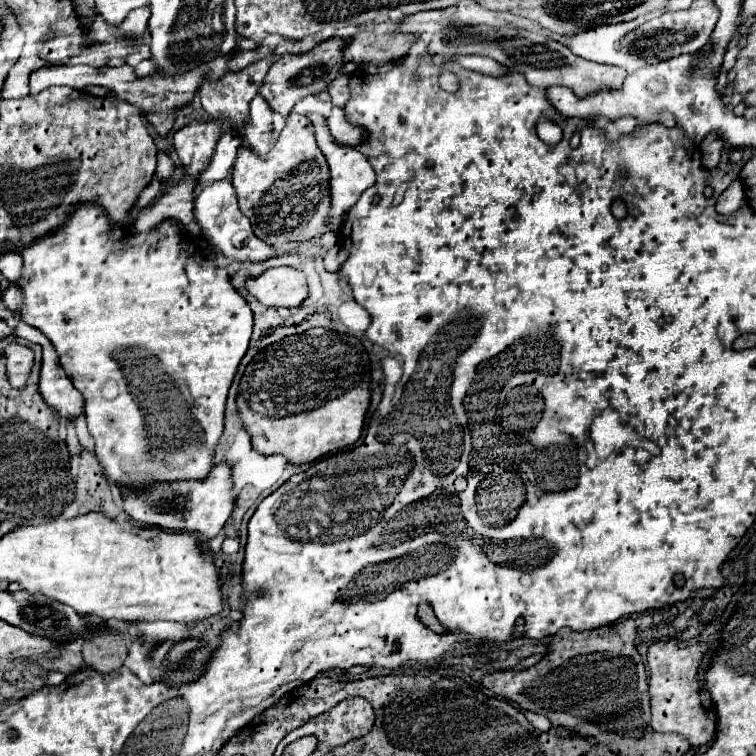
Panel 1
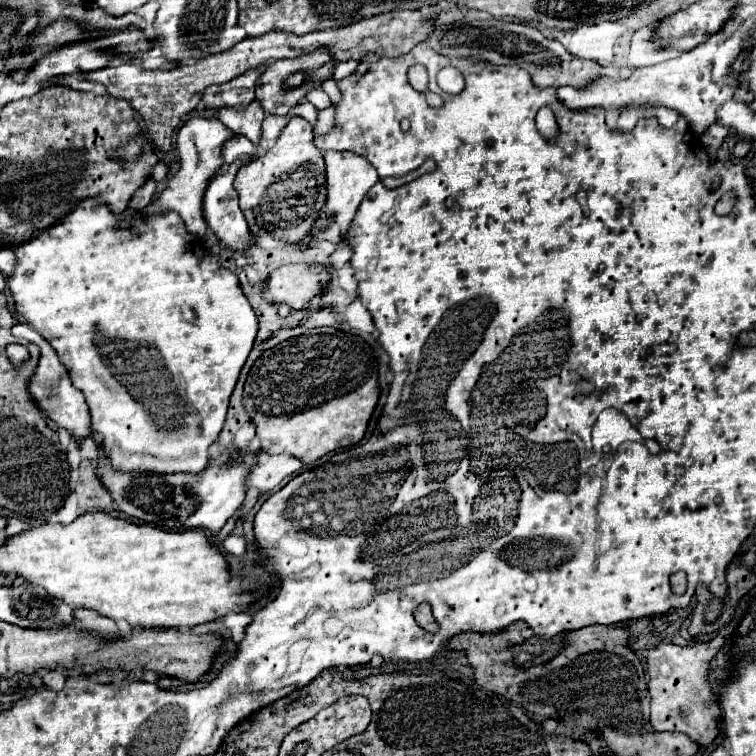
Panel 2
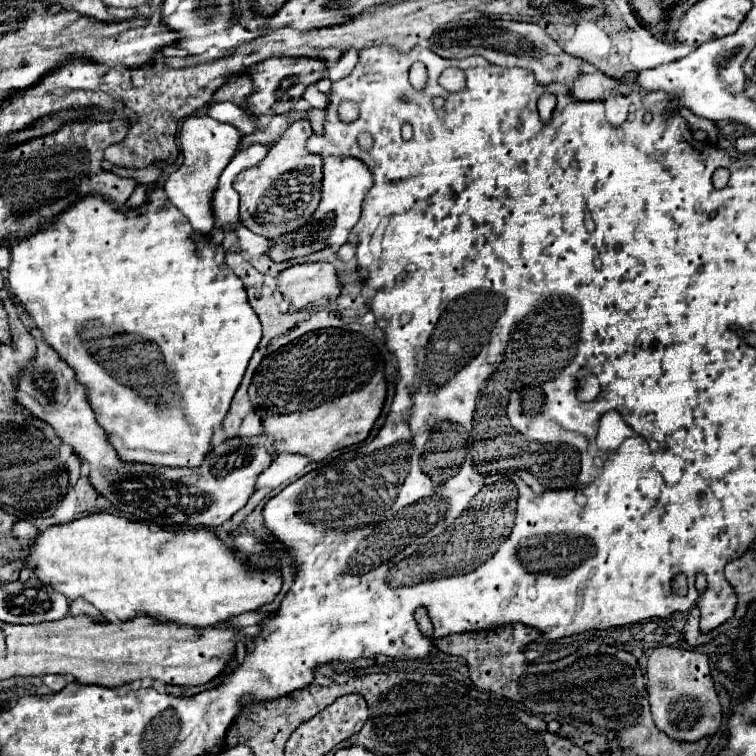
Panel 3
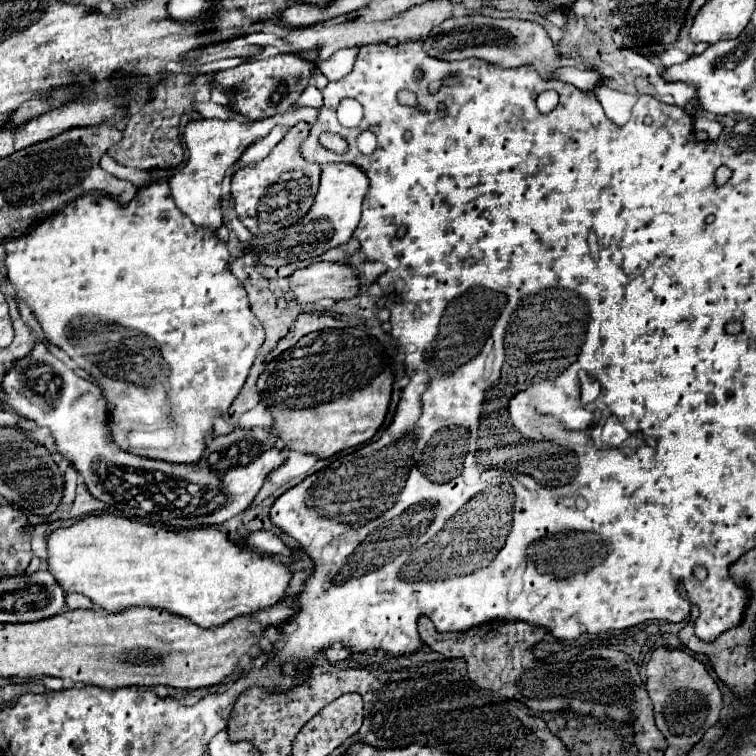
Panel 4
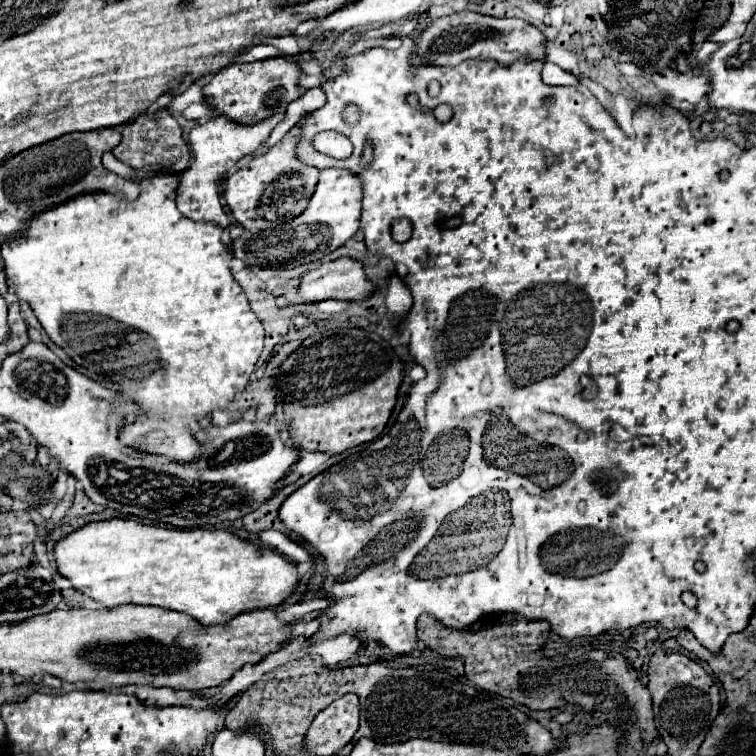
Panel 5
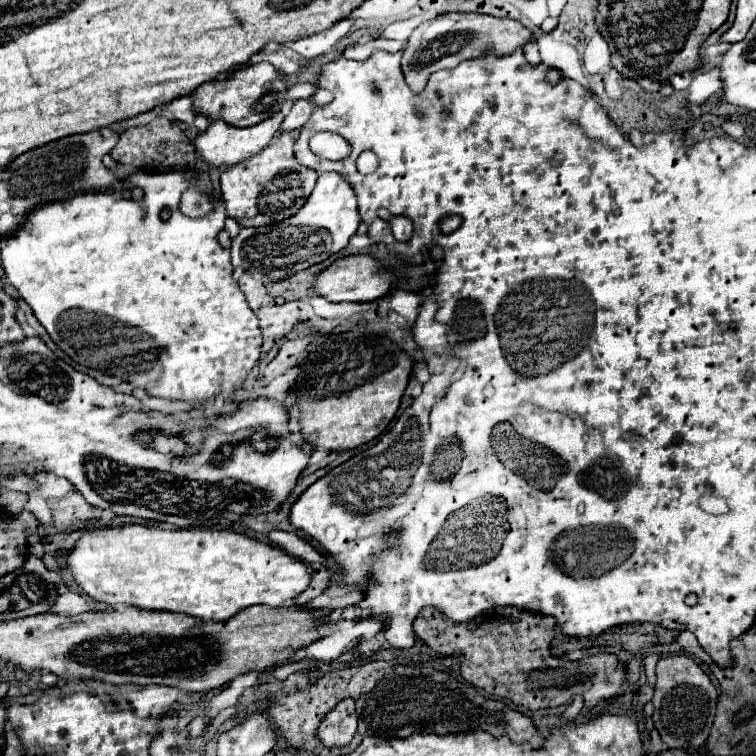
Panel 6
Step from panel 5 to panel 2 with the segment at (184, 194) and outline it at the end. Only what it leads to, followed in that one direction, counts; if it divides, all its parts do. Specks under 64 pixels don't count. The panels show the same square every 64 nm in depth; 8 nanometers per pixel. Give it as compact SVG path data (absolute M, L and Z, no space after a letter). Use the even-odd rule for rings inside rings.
M333 105L318 111L318 122L314 125L314 135L324 135L334 128L335 107ZM190 118L176 134L176 148L180 154L180 170L176 172L176 178L170 178L166 190L158 196L158 200L154 200L152 204L148 204L144 208L144 214L152 216L152 214L160 214L160 212L176 212L182 216L186 228L190 234L196 236L204 236L206 234L206 224L200 212L200 200L204 196L204 188L208 184L208 180L216 174L216 170L220 168L222 160L220 160L220 148L222 144L232 138L232 130L228 130L218 118Z

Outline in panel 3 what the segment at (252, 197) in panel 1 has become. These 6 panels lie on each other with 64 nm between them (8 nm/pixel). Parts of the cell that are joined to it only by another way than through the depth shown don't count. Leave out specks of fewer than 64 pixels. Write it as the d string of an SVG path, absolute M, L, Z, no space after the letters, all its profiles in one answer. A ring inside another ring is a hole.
M296 120L280 136L280 140L270 146L266 158L252 168L242 170L234 188L240 194L240 218L242 224L254 234L266 238L280 238L282 234L296 232L304 226L322 198L322 158L320 154L306 152L306 142L312 136L308 120Z

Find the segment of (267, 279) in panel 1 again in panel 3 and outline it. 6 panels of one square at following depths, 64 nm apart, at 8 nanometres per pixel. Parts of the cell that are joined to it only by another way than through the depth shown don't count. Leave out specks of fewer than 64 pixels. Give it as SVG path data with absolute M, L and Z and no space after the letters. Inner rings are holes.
M328 262L294 264L280 272L278 292L296 310L302 310L320 298L336 298L340 294L336 268Z

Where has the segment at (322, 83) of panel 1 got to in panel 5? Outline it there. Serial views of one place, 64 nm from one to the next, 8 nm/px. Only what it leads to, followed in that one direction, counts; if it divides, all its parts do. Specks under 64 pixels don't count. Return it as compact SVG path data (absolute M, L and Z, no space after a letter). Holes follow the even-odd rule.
M288 56L266 58L252 64L232 64L222 68L210 84L204 86L204 96L220 114L226 114L240 124L256 124L278 112L286 112L288 104L300 98L300 76L302 68Z

